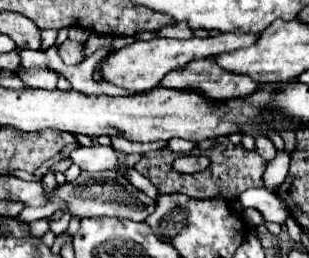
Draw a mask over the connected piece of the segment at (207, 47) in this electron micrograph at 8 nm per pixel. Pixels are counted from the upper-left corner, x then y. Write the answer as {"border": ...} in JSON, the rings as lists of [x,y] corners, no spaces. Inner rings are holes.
{"border":[[[220,33],[218,37],[192,37],[192,39],[168,39],[168,37],[158,37],[152,41],[136,41],[120,51],[112,51],[104,61],[102,61],[102,75],[104,81],[114,83],[118,87],[124,87],[132,93],[142,93],[154,89],[162,81],[162,77],[174,69],[184,69],[190,61],[196,59],[206,59],[206,57],[218,57],[222,53],[230,53],[236,49],[250,47],[258,41],[256,33]]]}

